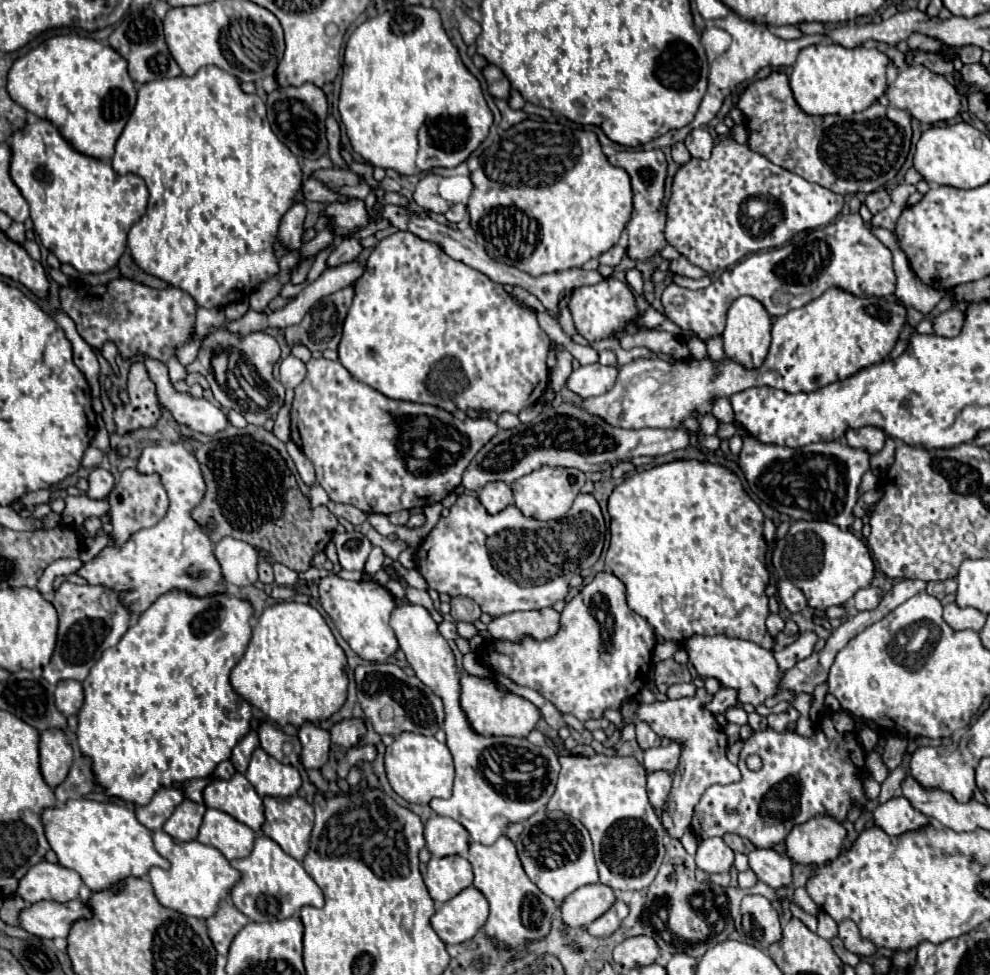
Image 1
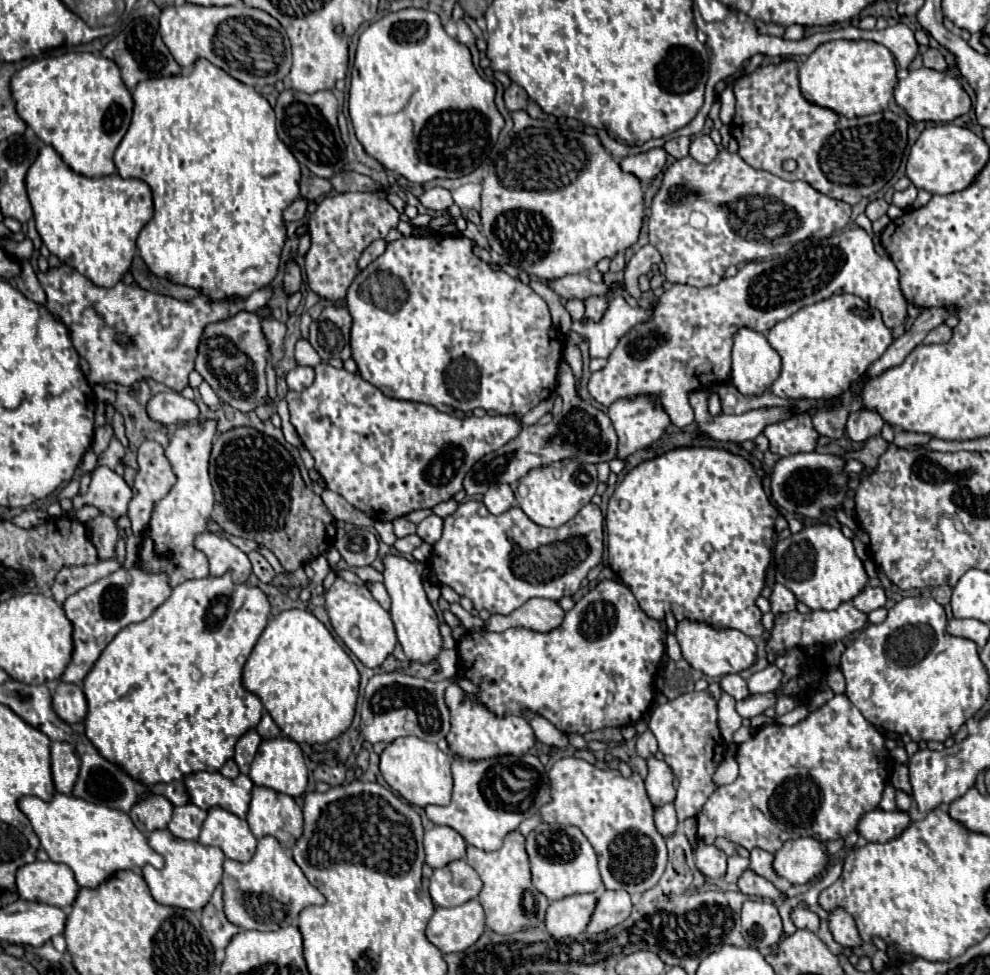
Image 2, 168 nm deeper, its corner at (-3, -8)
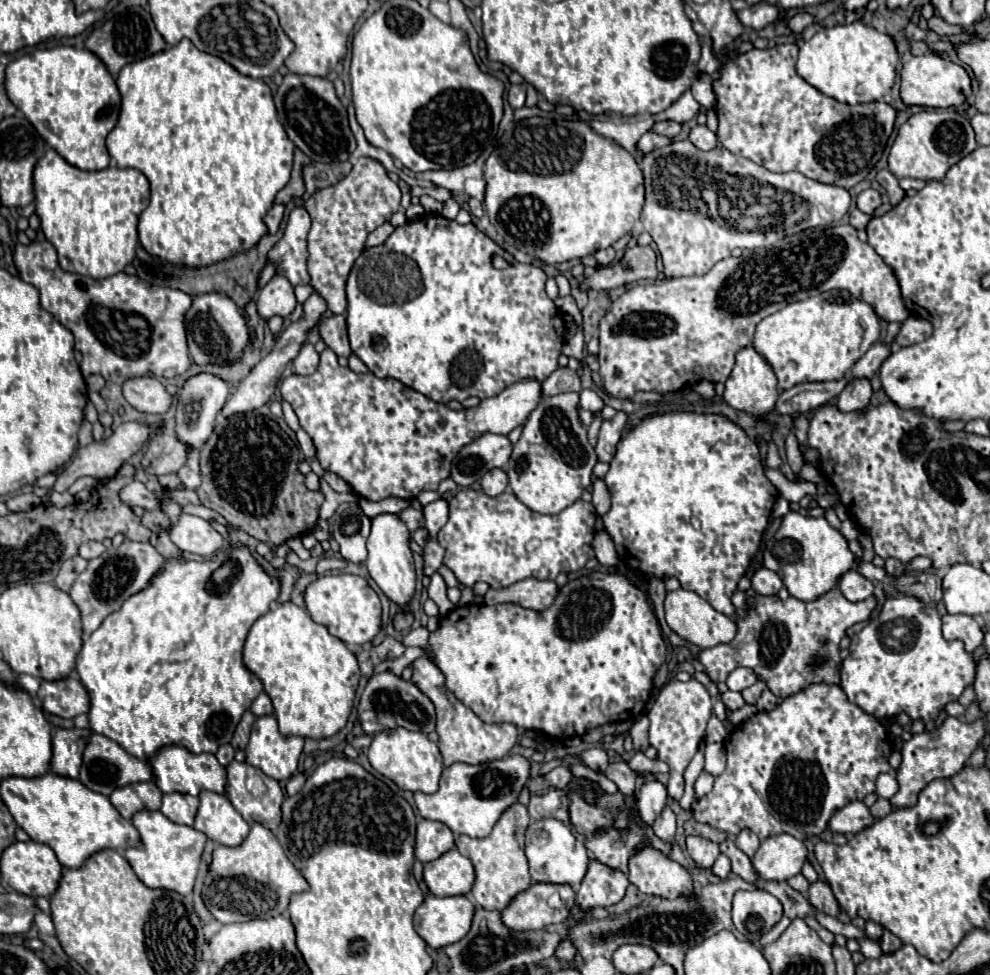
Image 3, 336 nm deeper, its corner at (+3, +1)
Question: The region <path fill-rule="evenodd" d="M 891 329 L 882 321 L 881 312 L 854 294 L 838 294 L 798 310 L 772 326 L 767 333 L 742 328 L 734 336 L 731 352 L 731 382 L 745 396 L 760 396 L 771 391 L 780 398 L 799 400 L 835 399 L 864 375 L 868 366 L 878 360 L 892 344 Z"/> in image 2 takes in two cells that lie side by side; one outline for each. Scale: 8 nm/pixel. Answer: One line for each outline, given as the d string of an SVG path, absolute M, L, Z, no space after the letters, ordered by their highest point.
M838 294L806 306L786 320L776 323L766 335L767 342L778 351L781 358L781 374L773 382L771 393L793 400L834 400L836 396L846 392L854 380L861 378L868 366L878 360L893 341L892 331L882 321L881 312L854 294Z
M742 328L734 336L731 352L731 382L745 396L760 396L771 391L773 382L781 374L781 358L777 350L767 342L765 333L754 332L750 328Z

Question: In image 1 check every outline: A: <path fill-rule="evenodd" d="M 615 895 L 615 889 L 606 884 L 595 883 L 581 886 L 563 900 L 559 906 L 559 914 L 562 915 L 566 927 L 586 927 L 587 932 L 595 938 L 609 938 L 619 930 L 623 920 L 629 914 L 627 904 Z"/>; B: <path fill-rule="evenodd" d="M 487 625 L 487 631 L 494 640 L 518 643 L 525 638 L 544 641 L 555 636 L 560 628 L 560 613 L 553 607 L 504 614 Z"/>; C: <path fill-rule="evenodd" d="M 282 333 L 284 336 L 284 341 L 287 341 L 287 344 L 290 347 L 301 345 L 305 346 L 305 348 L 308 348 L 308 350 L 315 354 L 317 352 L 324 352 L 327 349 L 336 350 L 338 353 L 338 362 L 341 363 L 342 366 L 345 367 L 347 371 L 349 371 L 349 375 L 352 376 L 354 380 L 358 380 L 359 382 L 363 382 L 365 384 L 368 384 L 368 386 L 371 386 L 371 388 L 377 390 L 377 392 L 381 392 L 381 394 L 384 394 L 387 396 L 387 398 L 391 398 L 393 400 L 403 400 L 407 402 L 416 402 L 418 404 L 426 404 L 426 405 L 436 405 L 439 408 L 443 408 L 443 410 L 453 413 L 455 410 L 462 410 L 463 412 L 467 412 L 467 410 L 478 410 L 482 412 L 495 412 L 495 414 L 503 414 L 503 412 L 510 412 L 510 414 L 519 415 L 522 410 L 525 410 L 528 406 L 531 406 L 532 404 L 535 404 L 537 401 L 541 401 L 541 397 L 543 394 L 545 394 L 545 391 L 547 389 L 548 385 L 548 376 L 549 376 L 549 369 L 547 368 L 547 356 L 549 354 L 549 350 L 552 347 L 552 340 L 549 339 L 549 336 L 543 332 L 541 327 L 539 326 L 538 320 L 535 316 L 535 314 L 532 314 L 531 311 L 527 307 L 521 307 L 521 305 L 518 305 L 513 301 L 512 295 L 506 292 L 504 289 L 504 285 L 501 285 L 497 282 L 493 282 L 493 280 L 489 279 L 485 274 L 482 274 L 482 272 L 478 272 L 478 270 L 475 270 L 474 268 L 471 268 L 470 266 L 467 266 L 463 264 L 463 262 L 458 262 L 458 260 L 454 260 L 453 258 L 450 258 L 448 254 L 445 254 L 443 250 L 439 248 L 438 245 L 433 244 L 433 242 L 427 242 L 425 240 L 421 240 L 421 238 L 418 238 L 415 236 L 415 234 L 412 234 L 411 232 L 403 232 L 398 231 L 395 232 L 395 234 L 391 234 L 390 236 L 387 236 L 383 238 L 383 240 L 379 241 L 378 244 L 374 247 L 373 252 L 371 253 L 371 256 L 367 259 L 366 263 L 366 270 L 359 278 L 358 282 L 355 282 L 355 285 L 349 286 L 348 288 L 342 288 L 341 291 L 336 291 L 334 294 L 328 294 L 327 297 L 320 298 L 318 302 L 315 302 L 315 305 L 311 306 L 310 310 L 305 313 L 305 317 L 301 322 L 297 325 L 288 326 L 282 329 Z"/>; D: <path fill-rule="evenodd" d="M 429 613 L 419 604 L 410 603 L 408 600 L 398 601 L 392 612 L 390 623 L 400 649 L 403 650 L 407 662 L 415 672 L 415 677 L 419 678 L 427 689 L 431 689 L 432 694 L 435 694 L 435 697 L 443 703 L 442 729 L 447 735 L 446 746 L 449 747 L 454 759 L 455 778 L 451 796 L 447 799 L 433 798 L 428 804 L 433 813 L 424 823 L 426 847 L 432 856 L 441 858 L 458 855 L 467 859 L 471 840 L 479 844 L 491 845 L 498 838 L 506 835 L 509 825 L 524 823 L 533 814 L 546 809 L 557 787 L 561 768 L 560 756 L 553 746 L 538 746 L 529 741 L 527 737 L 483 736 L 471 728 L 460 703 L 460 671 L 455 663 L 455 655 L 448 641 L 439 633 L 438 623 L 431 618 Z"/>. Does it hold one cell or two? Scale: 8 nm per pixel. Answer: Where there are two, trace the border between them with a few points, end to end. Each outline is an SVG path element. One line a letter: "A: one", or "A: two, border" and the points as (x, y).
A: two, border (618, 899), (601, 915), (585, 926)
B: one
C: two, border (354, 285), (354, 295), (342, 322), (341, 335), (336, 349)
D: two, border (433, 812), (456, 819), (471, 839)

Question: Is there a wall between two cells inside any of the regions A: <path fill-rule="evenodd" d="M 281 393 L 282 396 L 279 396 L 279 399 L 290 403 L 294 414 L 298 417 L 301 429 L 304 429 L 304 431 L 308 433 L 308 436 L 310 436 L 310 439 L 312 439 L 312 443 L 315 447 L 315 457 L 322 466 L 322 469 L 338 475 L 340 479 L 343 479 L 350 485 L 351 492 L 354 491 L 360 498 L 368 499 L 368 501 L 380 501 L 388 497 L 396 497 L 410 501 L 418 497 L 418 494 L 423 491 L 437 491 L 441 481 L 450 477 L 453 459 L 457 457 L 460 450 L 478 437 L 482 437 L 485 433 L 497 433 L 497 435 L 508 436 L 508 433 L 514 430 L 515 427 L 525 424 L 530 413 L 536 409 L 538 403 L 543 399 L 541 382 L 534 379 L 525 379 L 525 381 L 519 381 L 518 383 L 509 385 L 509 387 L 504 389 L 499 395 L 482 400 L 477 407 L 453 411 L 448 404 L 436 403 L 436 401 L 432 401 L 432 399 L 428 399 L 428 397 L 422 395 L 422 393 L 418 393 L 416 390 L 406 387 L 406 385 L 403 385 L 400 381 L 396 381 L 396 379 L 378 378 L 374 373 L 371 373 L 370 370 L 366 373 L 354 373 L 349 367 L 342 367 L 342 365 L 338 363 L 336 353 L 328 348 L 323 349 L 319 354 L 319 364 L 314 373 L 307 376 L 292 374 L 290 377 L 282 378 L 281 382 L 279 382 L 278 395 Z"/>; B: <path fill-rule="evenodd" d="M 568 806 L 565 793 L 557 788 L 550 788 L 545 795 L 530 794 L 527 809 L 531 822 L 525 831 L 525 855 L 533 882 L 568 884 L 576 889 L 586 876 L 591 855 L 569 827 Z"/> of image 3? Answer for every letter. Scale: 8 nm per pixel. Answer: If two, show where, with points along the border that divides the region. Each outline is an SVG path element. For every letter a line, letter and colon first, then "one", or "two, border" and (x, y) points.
A: one
B: two, border (531, 820), (553, 817), (568, 824)

